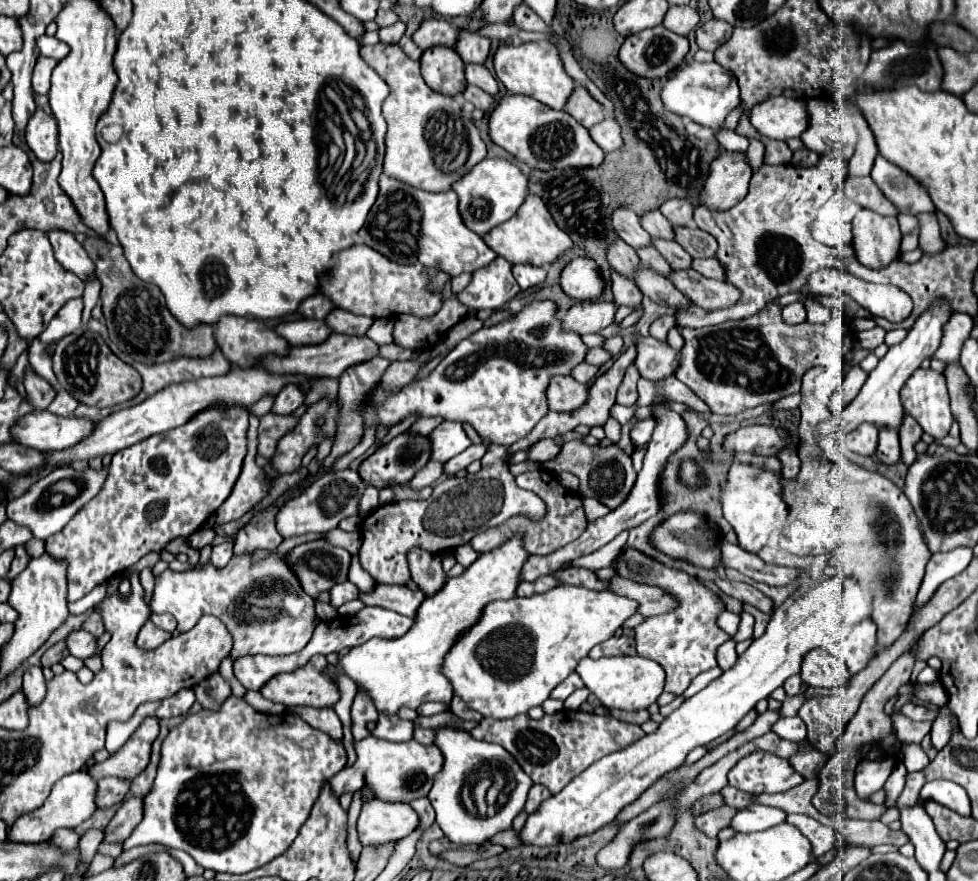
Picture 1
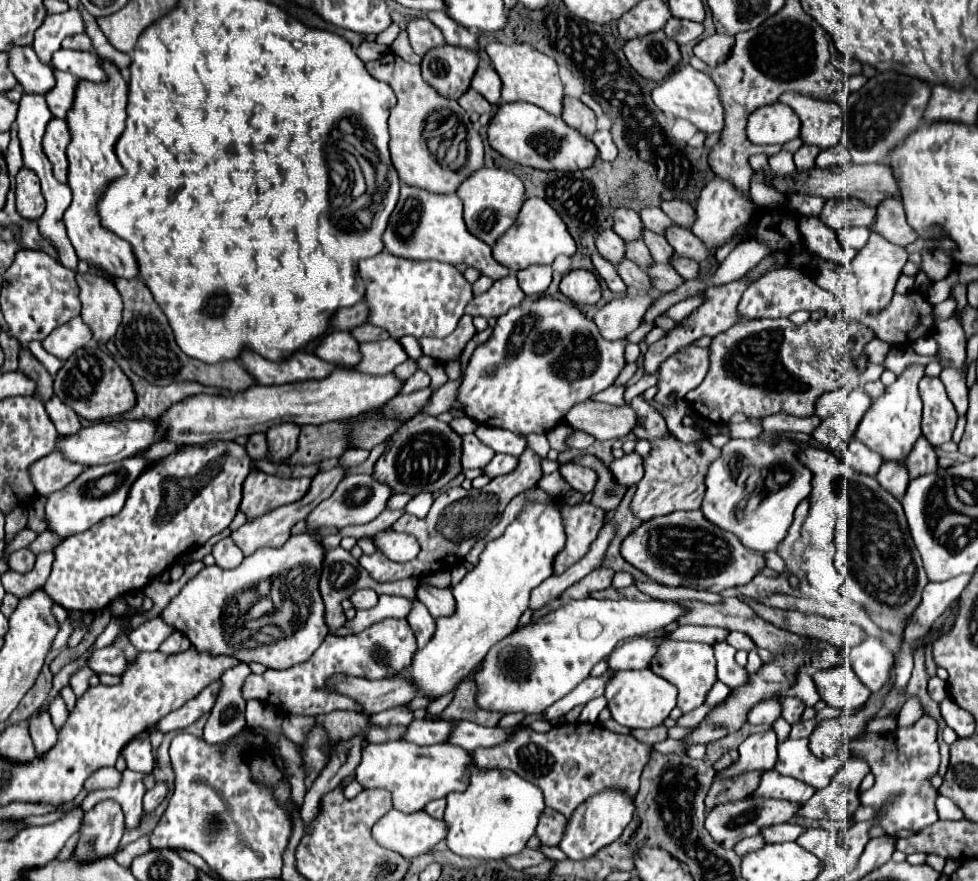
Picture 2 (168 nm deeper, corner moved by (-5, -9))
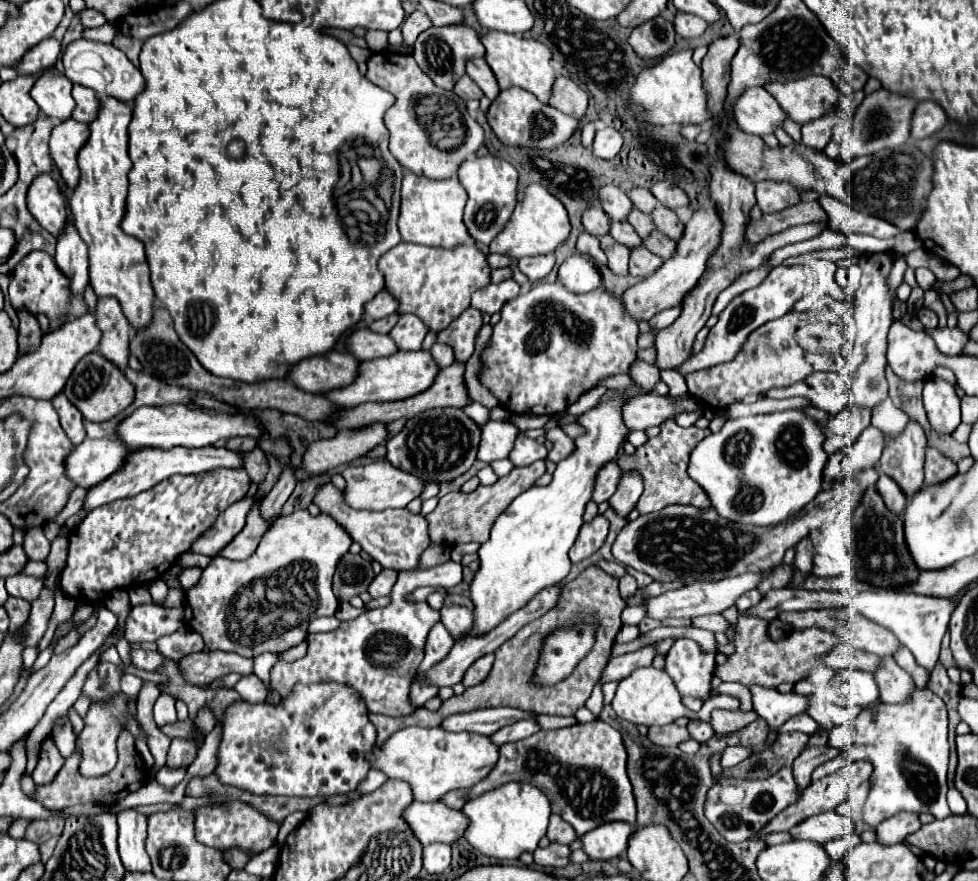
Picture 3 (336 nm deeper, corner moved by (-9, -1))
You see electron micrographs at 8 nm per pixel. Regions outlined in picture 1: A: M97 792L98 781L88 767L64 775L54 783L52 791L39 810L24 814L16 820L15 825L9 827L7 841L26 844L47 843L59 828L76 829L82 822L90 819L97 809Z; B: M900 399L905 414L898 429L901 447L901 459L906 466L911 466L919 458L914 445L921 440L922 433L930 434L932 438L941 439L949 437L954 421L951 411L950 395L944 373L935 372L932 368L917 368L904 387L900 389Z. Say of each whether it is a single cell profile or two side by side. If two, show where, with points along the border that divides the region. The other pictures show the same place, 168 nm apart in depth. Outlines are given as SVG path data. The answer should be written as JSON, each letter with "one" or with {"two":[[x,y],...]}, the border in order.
{"A":"one","B":{"two":[[905,414],[909,414],[923,431]]}}

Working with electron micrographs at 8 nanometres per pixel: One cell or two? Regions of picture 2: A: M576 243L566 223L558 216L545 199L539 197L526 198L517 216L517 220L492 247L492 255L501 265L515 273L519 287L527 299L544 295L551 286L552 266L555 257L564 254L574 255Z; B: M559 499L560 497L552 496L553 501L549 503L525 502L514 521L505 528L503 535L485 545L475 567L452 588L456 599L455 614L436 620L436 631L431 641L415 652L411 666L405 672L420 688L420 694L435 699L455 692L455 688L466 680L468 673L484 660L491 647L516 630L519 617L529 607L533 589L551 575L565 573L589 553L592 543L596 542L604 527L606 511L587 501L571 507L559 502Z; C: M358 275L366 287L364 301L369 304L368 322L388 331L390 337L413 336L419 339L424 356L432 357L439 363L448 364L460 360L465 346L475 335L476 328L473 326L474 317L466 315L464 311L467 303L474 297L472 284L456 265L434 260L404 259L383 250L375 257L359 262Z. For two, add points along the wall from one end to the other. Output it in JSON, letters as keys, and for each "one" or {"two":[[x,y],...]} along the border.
{"A":{"two":[[550,264],[529,264],[515,273]]},"B":{"two":[[559,502],[557,505],[561,513],[566,540],[563,549],[553,561],[553,574]]},"C":{"two":[[464,313],[449,334],[443,337],[421,337],[419,339]]}}

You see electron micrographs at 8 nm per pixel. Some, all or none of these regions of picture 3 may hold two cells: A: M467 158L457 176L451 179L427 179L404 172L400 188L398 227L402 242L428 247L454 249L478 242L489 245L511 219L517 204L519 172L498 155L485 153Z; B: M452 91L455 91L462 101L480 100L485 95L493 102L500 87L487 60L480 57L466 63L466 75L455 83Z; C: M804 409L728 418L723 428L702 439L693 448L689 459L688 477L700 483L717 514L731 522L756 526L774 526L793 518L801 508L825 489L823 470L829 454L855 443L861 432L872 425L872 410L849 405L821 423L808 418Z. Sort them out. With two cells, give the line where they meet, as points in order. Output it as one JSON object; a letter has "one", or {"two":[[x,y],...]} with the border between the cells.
{"A":{"two":[[457,175],[458,181],[467,194],[462,221],[474,241]]},"B":{"two":[[466,73],[476,84],[484,94]]},"C":{"two":[[820,423],[819,425],[824,434],[822,447],[828,454]]}}

